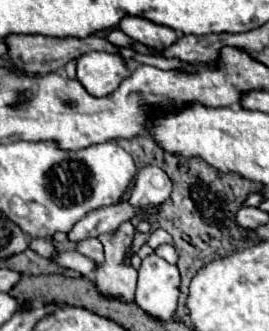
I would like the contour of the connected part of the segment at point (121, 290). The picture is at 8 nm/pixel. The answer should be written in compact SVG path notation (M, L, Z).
M130 220L120 224L114 234L104 234L98 240L104 244L104 264L100 266L100 276L94 276L94 284L102 296L134 302L136 290L136 270L124 262L126 248L132 244L136 228Z

